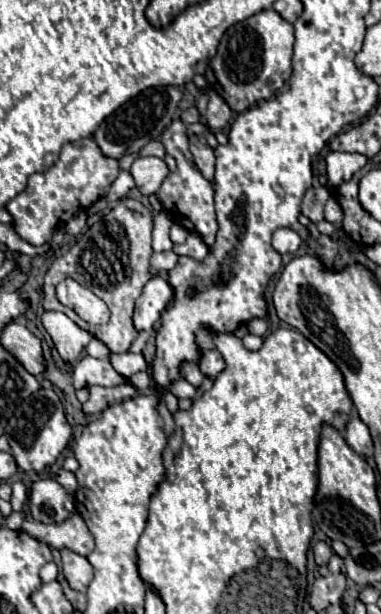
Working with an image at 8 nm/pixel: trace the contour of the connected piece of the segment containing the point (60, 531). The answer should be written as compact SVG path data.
M73 514L63 524L39 524L39 522L23 522L23 530L37 540L47 542L49 546L55 546L57 550L69 548L75 550L79 556L91 554L95 540L89 528L83 524L83 518L79 514Z

